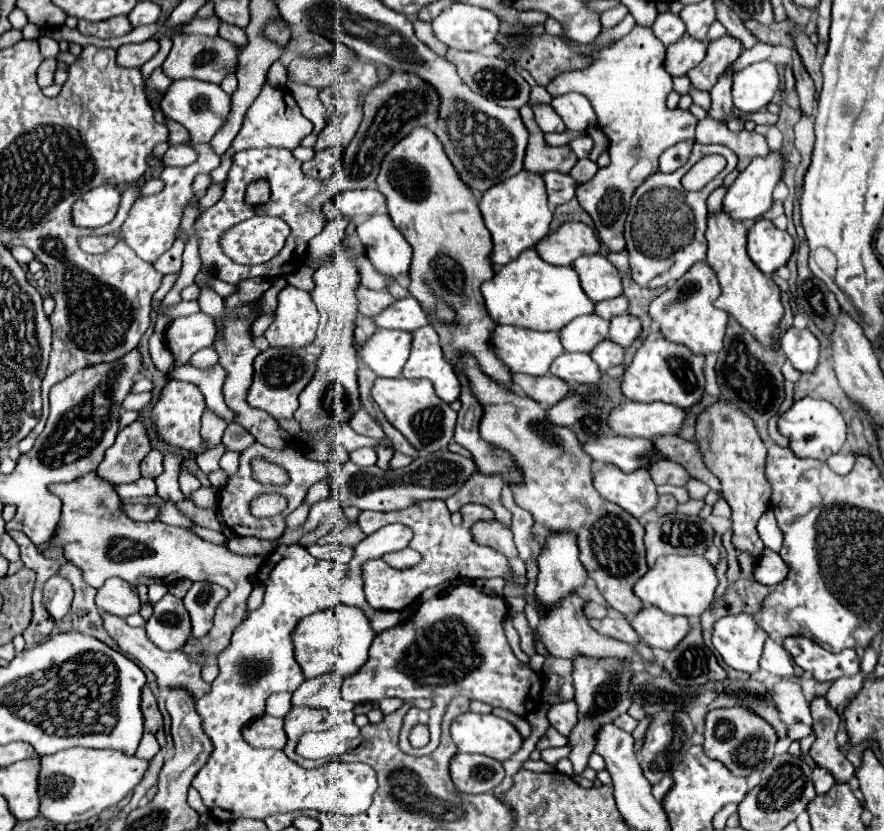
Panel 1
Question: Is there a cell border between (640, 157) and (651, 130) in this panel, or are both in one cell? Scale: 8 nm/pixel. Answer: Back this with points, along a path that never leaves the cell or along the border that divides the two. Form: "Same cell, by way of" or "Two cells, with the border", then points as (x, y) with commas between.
Same cell, by way of (645, 144)

